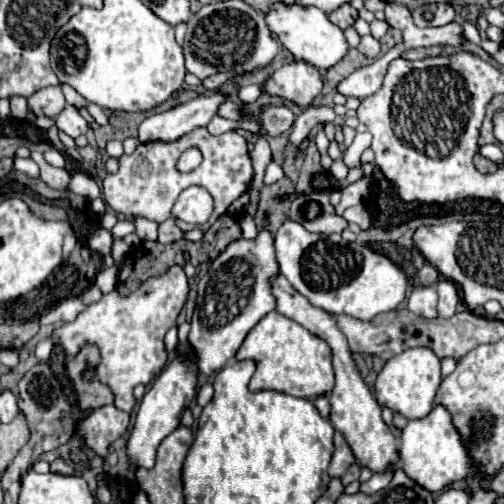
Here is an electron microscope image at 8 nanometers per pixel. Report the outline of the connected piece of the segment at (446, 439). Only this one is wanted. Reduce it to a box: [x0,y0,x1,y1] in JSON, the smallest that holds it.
[398,406,478,492]

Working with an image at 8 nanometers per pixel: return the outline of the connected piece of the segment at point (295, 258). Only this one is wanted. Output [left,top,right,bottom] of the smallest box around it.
[274,218,408,320]

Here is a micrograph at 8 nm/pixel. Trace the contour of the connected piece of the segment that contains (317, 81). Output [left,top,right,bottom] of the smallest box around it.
[264,62,322,108]

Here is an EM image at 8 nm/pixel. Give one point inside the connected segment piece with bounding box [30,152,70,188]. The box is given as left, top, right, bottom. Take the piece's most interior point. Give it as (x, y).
(59, 178)

